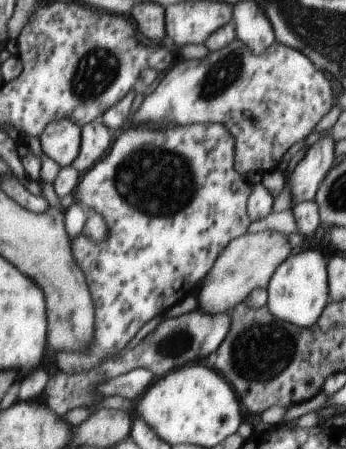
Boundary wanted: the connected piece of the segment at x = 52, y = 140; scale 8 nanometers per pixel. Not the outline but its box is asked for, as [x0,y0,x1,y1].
[39,119,83,167]

